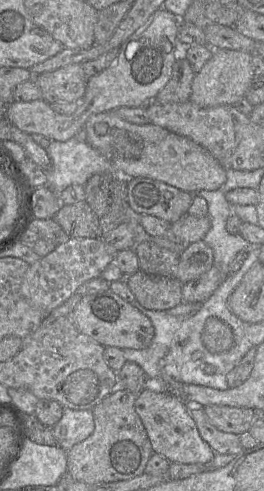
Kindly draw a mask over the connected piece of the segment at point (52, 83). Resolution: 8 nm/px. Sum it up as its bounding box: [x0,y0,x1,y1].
[34,63,88,104]

